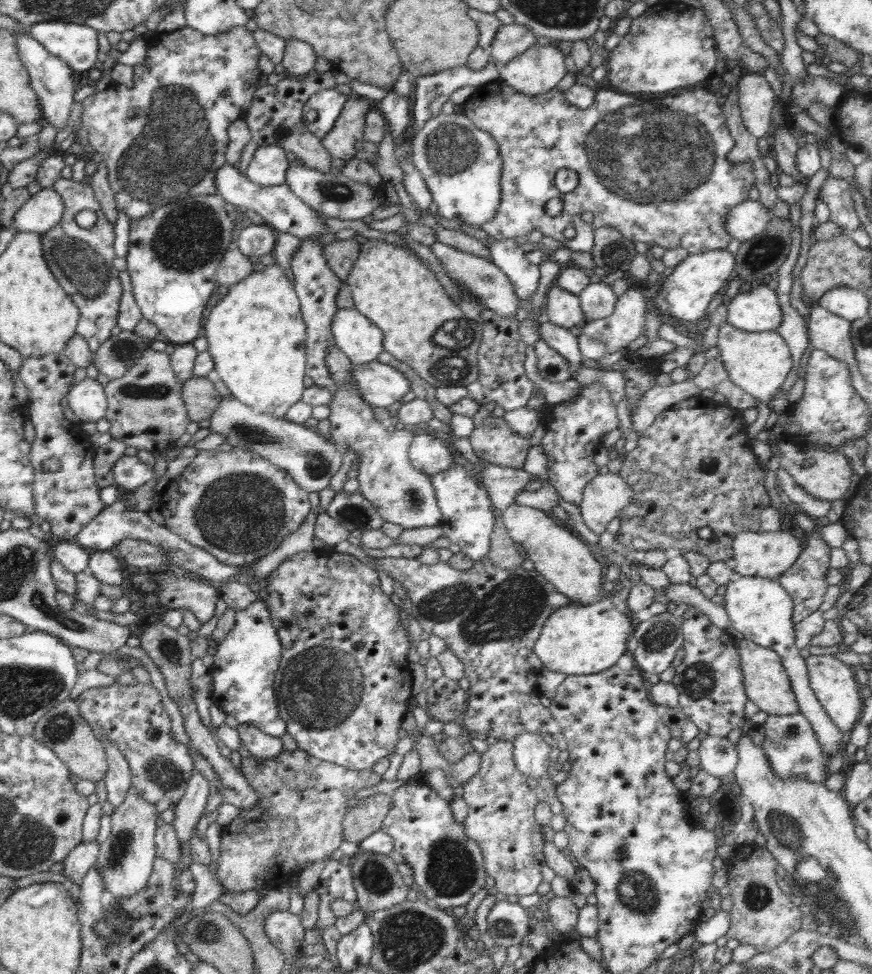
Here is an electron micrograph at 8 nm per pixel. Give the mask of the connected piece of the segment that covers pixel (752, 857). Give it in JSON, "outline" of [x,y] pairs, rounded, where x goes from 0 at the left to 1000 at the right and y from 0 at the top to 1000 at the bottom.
{"outline":[[[843,867],[839,879],[833,883],[831,892],[835,896],[835,909],[839,932],[837,955],[833,962],[842,963],[851,969],[860,969],[869,978],[892,973],[914,955],[917,955],[920,934],[906,925],[906,921],[894,914],[890,907],[891,883],[881,875],[878,869]]]}

